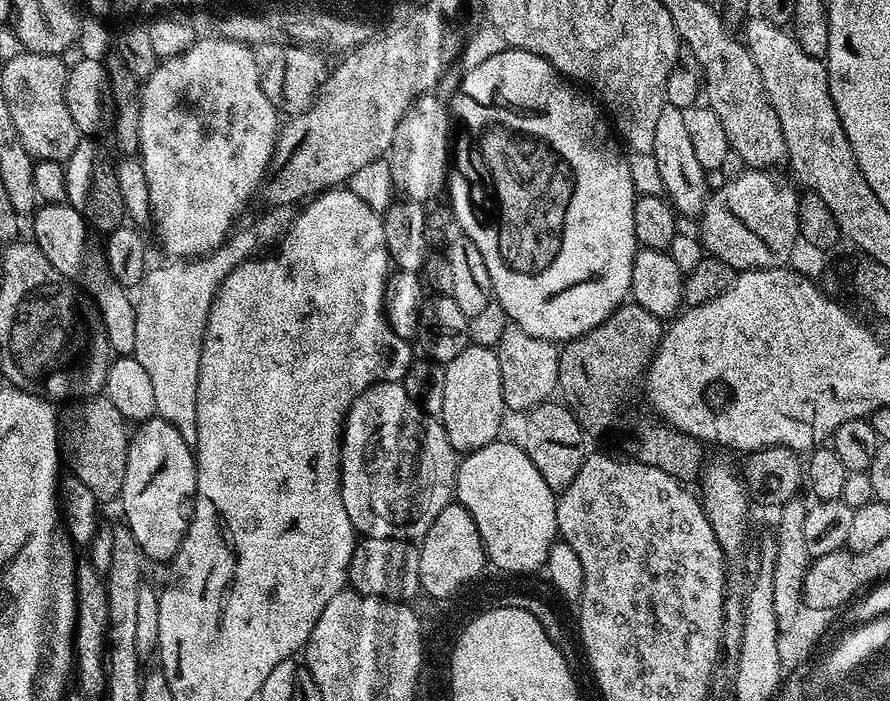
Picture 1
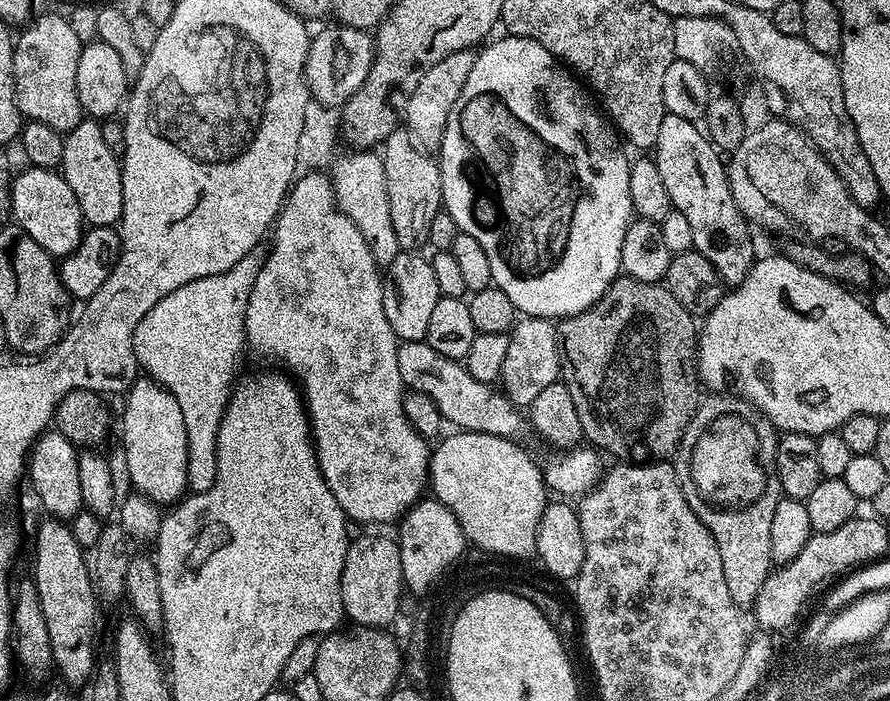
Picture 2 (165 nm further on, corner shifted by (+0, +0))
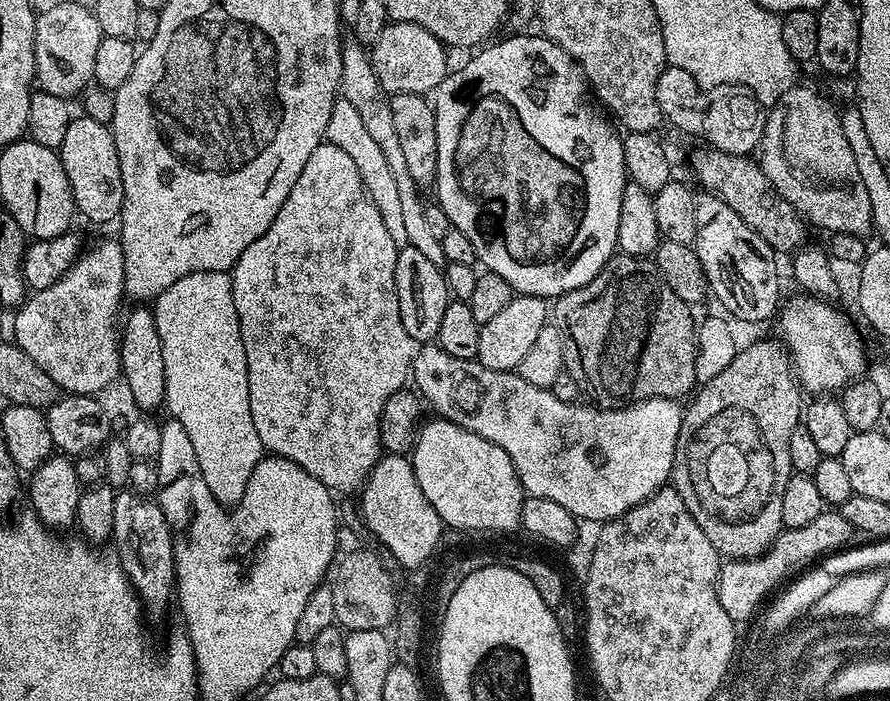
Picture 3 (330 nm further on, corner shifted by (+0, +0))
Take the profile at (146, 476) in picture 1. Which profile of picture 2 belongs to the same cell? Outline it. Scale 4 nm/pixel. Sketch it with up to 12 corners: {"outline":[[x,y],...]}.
{"outline":[[133,380],[120,424],[132,487],[175,505],[189,487],[182,410]]}

